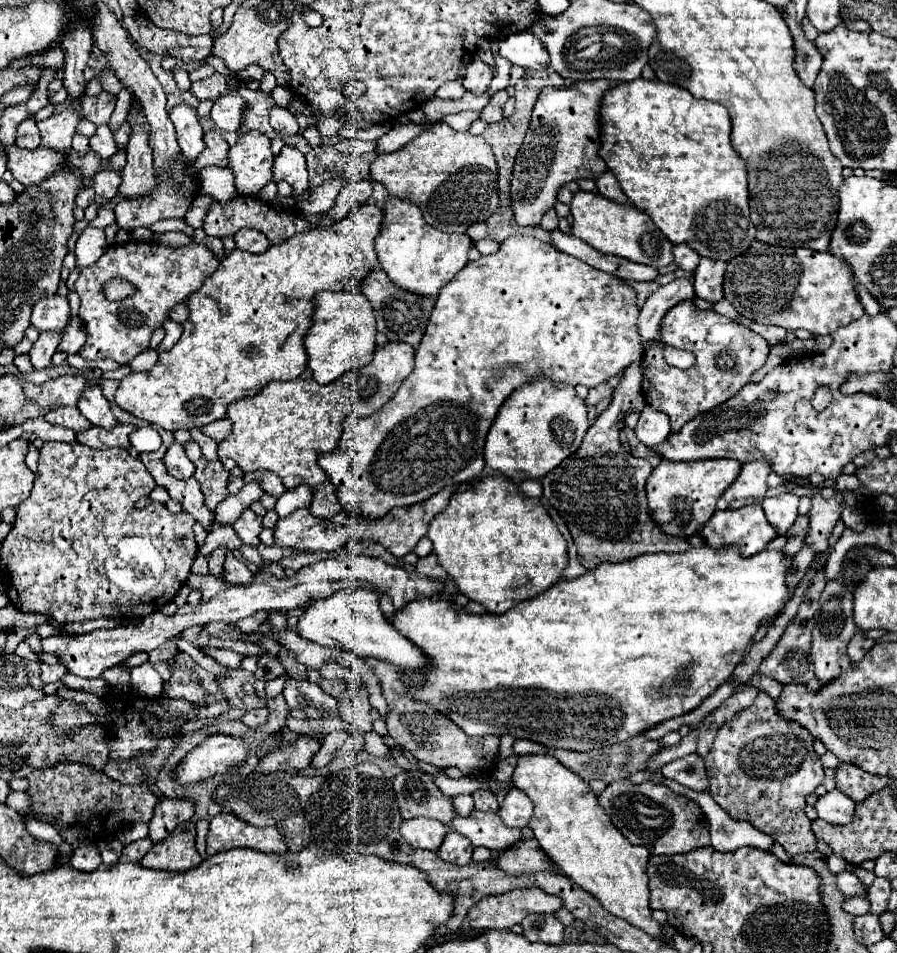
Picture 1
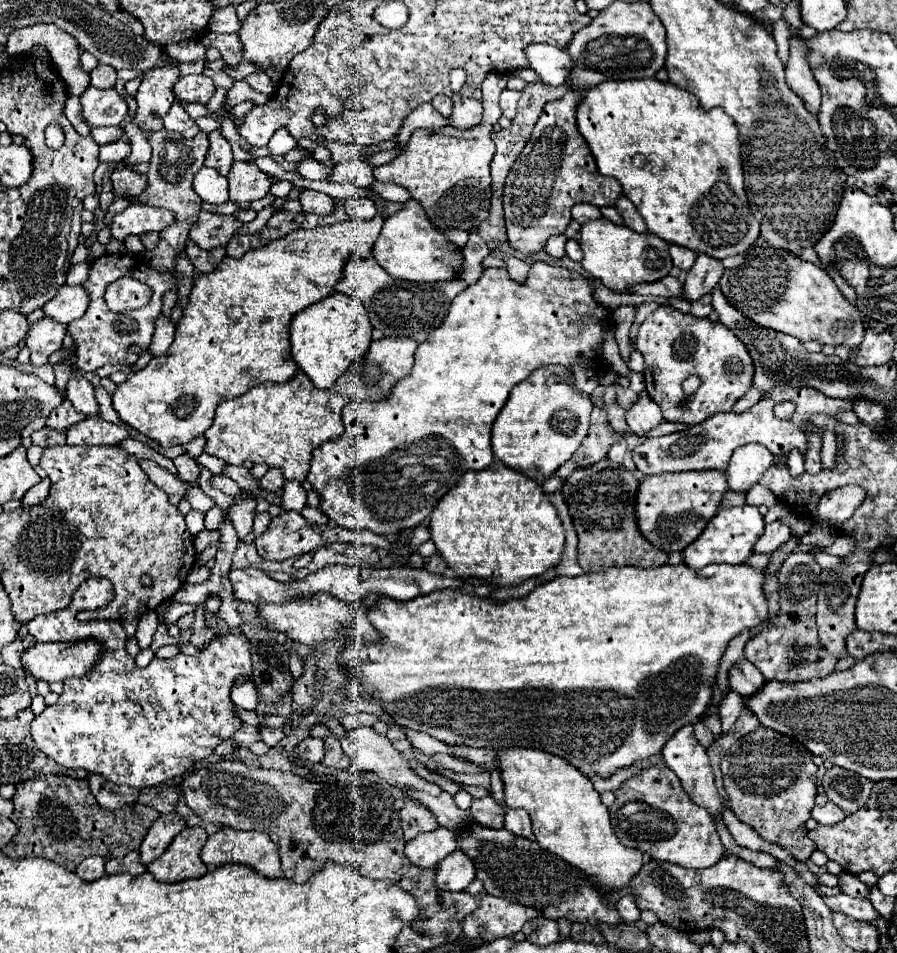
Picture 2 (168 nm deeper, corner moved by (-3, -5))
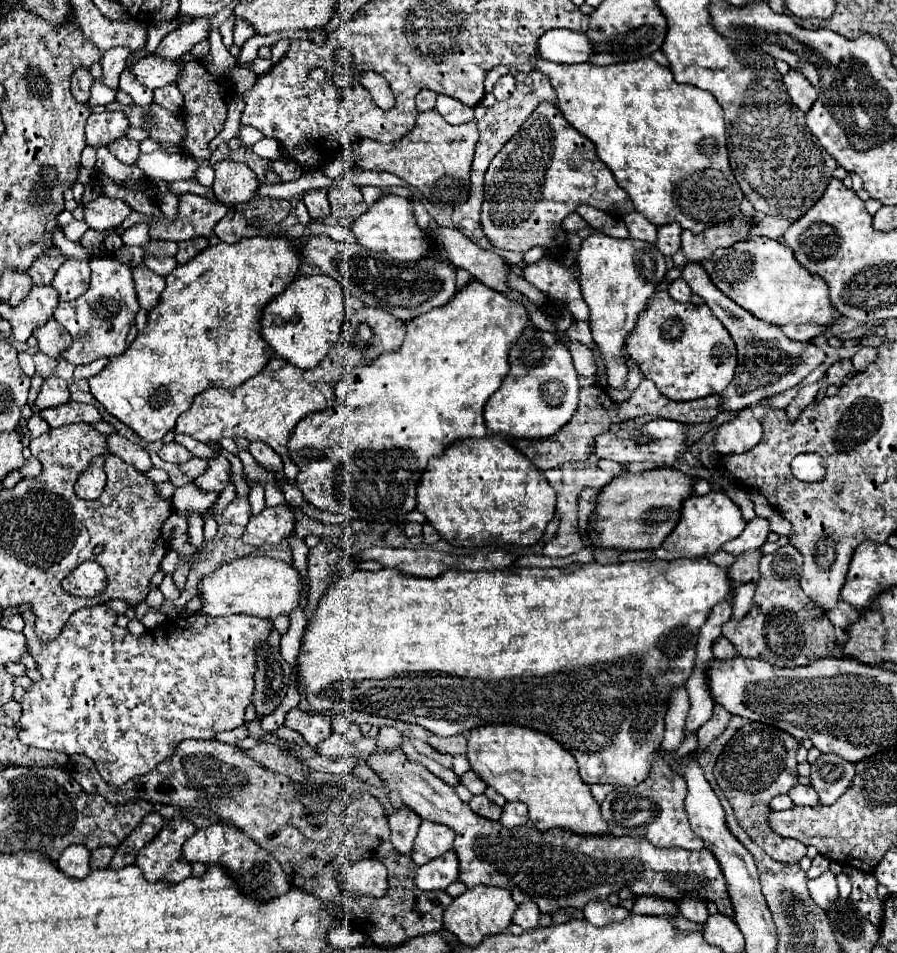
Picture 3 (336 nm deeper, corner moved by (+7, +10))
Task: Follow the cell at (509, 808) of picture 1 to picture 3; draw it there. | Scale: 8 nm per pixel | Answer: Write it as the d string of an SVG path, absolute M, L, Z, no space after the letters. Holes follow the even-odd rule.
M520 801L506 803L506 805L504 805L504 809L502 809L500 823L502 823L502 825L506 825L506 829L526 825L526 823L528 823L528 809L526 809L526 805L522 805Z

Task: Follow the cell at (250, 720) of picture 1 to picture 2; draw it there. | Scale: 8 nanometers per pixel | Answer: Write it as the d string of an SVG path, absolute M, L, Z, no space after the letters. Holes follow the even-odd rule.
M262 726L262 728L260 728L260 736L262 736L264 744L268 744L268 746L276 746L276 744L284 738L284 732L282 732L282 728Z

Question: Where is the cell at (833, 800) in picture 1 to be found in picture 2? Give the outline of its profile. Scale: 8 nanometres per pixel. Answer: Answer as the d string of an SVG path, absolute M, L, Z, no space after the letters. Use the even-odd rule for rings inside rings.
M826 802L824 806L814 806L812 808L812 818L818 822L818 824L824 824L824 826L830 826L830 824L838 824L846 818L844 810L832 802Z

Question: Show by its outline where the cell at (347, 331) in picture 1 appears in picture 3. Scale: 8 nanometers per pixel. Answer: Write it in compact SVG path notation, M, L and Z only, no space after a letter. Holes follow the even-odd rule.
M326 275L296 277L278 297L274 297L260 317L260 335L274 353L296 367L312 369L332 349L346 319L342 287Z

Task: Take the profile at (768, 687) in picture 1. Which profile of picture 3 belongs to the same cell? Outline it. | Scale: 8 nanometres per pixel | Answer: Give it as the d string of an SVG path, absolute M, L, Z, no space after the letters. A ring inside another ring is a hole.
M718 637L718 639L714 639L712 653L716 659L732 659L736 655L736 649L734 649L734 645L730 645L730 641L726 637Z

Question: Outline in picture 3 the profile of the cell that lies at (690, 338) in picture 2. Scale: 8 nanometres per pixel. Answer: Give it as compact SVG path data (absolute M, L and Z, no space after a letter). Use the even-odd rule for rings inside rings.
M658 291L646 309L644 315L638 319L638 327L626 341L626 351L630 359L640 367L644 377L652 379L662 395L672 401L692 401L700 397L708 397L726 389L726 385L734 377L736 369L736 349L730 333L726 327L714 317L708 305L692 305L692 303L678 303L670 299L668 291Z

